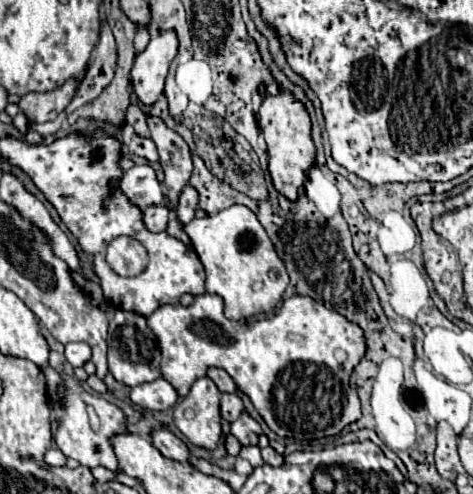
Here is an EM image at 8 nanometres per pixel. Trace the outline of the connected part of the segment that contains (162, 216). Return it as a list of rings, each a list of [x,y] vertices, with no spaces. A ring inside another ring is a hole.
[[[151,205],[143,211],[143,221],[147,225],[149,231],[165,231],[167,229],[167,221],[169,221],[169,209],[165,205]]]

